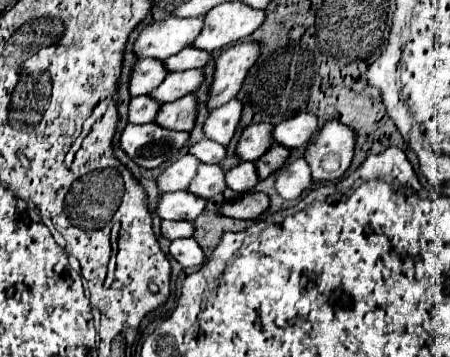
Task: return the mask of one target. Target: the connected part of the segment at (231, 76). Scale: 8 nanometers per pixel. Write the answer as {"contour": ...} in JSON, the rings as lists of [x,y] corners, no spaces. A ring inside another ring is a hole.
{"contour":[[[241,42],[235,44],[217,58],[217,72],[211,86],[209,108],[217,108],[233,100],[249,74],[249,70],[257,64],[263,46],[259,42]]]}

